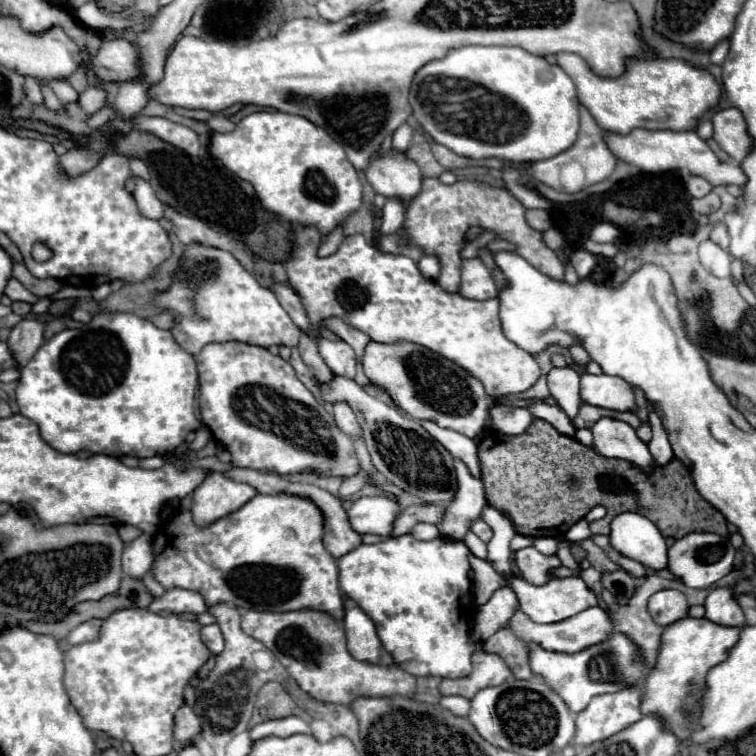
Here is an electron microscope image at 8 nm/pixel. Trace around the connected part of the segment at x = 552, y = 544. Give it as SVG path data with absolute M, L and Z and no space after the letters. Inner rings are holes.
M537 537L534 539L533 546L545 555L557 553L557 540L552 537Z

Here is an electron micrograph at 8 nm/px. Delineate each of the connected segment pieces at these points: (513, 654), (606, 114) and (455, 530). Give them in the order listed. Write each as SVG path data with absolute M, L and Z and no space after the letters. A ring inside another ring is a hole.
M509 627L499 629L499 633L493 633L487 641L483 641L483 649L501 655L511 667L515 679L535 679L535 673L531 673L529 667L529 647L519 641Z
M557 53L557 63L575 81L581 105L593 115L603 131L629 133L635 127L643 129L671 129L671 131L691 131L697 127L699 117L717 105L719 85L709 71L691 67L679 59L627 59L625 73L619 77L599 77L589 65L575 53Z
M455 461L455 473L457 473L455 501L447 505L447 513L443 515L443 521L439 521L437 529L443 537L461 541L471 529L471 523L479 519L481 509L487 501L485 501L483 483L471 477L471 473L461 461Z

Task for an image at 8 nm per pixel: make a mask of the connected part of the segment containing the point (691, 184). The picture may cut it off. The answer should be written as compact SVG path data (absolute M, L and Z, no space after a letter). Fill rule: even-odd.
M691 175L689 181L687 181L687 193L691 197L705 197L709 191L711 191L711 183L703 177L697 177L697 175Z

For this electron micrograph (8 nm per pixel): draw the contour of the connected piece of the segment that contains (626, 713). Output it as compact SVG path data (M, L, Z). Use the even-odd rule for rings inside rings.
M631 685L617 693L593 697L587 709L581 711L575 719L577 731L573 743L577 747L585 747L627 729L643 717L639 703L641 691L637 689L637 685Z

